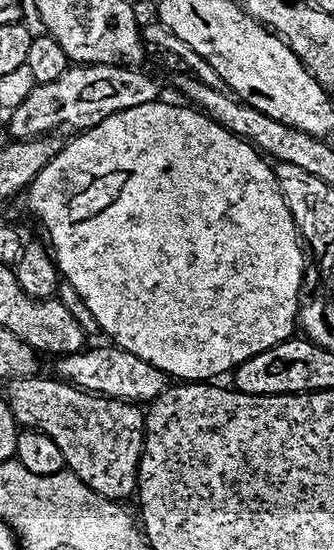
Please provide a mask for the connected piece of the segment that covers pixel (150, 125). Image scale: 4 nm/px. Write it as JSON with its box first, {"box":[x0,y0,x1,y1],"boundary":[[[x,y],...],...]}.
{"box":[25,102,305,381],"boundary":[[[163,102],[115,112],[99,124],[76,134],[76,139],[68,138],[63,150],[58,151],[49,165],[45,165],[45,169],[41,169],[41,173],[37,173],[35,180],[25,188],[25,196],[28,209],[51,234],[49,243],[62,278],[77,289],[85,305],[89,305],[89,313],[93,313],[104,332],[107,330],[111,338],[108,340],[113,341],[114,346],[123,347],[129,353],[157,365],[157,369],[176,380],[211,381],[216,378],[214,375],[223,375],[226,371],[228,374],[241,361],[292,338],[294,331],[291,330],[296,330],[299,314],[299,286],[303,284],[305,251],[289,207],[285,205],[279,182],[275,179],[272,164],[247,140],[225,130],[206,114],[187,105],[174,107]]]}

